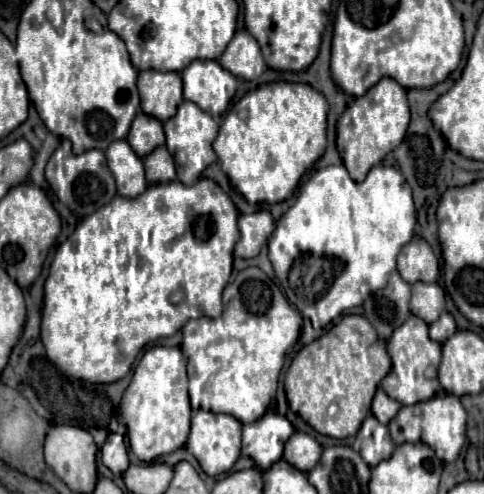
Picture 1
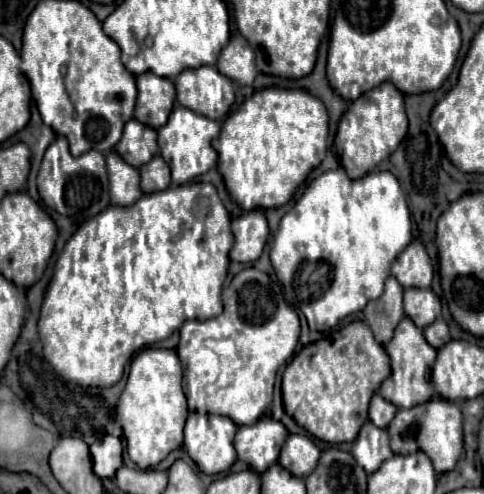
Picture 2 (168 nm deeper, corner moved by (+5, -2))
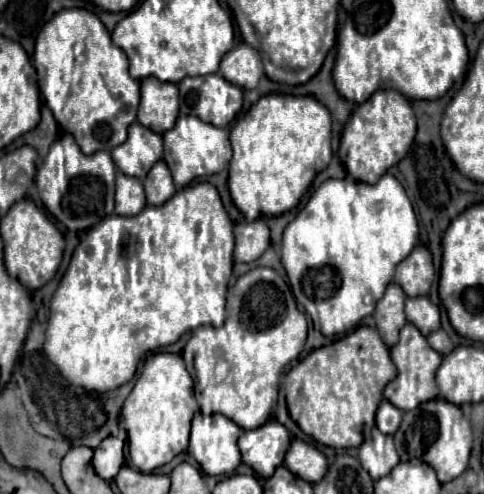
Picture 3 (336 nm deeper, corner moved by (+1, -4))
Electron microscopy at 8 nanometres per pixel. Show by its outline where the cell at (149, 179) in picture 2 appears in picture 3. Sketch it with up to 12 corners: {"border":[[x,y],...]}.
{"border":[[157,161],[143,185],[149,205],[163,205],[175,193],[171,171]]}

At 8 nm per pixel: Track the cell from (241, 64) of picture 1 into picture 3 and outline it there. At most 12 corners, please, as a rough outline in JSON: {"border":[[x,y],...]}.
{"border":[[241,43],[223,57],[219,73],[241,89],[255,89],[261,55]]}

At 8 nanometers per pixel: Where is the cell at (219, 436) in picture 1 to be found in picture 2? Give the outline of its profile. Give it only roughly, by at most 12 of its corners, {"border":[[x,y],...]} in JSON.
{"border":[[191,413],[183,449],[203,473],[235,463],[237,425]]}

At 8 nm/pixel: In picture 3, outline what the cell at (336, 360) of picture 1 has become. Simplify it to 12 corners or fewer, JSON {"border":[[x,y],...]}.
{"border":[[373,327],[285,375],[291,419],[317,443],[363,441],[367,399],[397,375]]}

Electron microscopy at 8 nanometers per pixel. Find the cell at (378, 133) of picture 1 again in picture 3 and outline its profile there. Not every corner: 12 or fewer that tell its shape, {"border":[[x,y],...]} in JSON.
{"border":[[379,89],[341,135],[347,173],[375,183],[409,151],[409,99]]}

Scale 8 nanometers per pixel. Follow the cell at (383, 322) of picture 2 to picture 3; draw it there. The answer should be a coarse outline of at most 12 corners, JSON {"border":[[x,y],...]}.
{"border":[[389,283],[373,319],[387,347],[399,341],[405,293]]}

